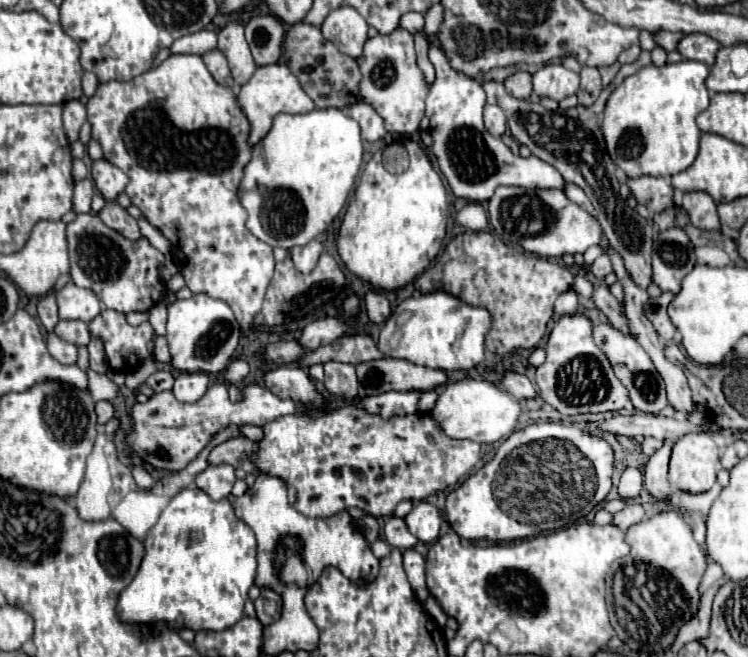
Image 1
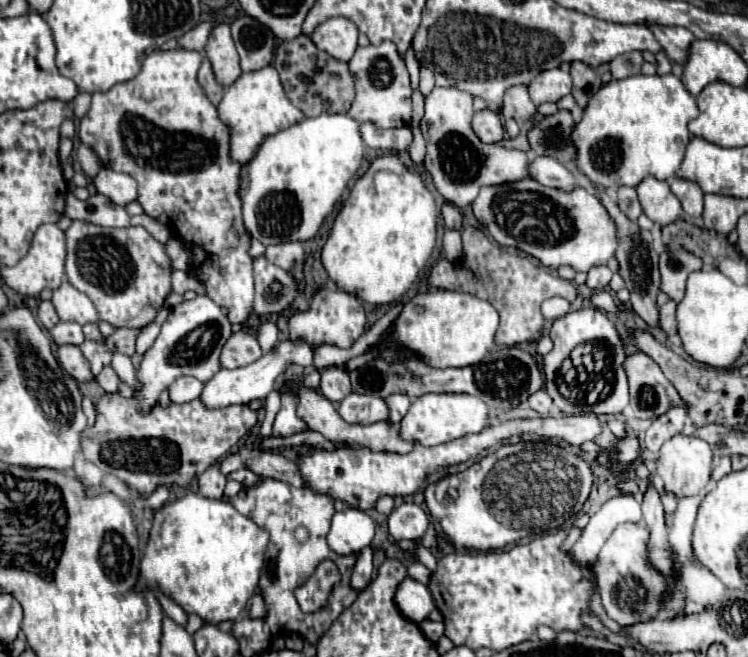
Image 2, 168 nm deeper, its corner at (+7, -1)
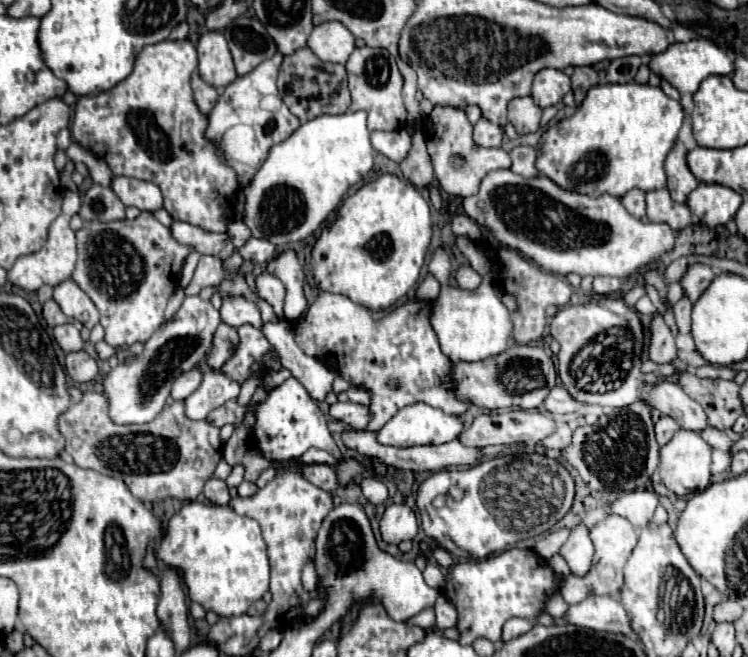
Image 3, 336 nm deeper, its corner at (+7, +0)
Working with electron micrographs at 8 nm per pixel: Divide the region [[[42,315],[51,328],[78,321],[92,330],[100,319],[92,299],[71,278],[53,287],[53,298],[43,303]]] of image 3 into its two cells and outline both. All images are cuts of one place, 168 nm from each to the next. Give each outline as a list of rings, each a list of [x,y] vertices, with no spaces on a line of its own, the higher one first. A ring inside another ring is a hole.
[[[66,279],[53,287],[53,300],[60,306],[62,313],[92,330],[99,324],[100,315],[92,299],[76,285],[73,279]]]
[[[50,298],[49,301],[43,303],[42,315],[46,320],[45,322],[51,328],[57,327],[57,325],[64,325],[66,323],[76,323],[75,319],[66,317],[66,315],[62,313],[60,306],[56,303],[56,301],[53,300],[53,298]]]

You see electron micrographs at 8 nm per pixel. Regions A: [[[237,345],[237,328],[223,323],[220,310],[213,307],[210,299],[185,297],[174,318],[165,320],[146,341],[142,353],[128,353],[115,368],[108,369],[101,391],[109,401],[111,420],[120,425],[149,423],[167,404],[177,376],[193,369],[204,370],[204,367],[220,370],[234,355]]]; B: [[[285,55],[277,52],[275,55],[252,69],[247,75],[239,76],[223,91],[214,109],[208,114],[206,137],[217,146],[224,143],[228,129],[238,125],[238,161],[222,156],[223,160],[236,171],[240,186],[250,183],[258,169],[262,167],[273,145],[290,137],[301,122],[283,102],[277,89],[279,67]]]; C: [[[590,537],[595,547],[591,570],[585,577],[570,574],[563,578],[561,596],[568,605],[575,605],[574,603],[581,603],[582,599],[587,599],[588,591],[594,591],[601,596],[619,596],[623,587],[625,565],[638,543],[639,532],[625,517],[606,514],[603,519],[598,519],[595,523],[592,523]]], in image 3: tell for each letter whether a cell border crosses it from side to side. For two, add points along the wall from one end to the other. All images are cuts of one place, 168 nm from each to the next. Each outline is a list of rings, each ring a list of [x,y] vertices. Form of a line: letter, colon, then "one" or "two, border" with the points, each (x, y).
A: two, border (222, 323), (215, 329), (210, 350), (205, 360), (206, 366)
B: one
C: one

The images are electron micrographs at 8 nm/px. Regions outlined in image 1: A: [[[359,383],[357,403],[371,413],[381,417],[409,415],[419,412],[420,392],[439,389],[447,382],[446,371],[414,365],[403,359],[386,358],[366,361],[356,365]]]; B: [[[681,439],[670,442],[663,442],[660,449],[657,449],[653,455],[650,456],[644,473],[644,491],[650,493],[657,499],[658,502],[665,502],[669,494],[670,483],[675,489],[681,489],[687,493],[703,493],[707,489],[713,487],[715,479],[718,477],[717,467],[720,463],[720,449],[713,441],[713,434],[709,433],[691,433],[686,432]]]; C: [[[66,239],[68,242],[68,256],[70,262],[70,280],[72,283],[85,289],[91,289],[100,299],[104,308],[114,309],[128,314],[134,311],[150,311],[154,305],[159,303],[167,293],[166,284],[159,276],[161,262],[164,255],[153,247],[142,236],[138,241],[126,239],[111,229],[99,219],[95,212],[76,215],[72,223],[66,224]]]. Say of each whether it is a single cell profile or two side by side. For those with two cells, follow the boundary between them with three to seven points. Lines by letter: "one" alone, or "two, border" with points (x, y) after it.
A: two, border (419, 392), (415, 389), (386, 390), (359, 399)
B: two, border (672, 443), (667, 466), (669, 484)
C: one

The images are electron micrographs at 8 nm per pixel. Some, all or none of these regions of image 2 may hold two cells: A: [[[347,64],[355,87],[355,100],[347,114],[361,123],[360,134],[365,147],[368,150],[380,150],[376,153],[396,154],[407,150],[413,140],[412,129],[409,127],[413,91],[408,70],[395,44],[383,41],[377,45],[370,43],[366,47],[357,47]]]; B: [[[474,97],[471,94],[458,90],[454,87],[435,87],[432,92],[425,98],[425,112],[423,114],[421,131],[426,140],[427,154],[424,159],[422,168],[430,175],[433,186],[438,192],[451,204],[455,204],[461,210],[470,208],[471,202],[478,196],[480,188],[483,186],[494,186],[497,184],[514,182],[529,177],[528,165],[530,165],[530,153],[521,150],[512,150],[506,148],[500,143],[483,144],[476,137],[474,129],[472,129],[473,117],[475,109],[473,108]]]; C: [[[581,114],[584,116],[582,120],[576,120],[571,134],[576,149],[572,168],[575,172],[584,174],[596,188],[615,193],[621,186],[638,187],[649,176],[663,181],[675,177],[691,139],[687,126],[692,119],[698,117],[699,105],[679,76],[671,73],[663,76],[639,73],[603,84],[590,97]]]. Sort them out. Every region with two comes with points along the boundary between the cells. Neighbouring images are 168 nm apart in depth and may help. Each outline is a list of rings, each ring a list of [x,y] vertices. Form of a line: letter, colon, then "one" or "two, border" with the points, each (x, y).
A: two, border (361, 123), (371, 122), (381, 128), (408, 126)
B: one
C: one

